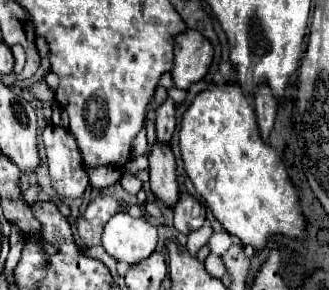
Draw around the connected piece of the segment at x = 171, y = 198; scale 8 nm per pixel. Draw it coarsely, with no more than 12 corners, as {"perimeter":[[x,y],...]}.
{"perimeter":[[169,146],[149,152],[151,192],[165,206],[179,200],[175,156]]}

